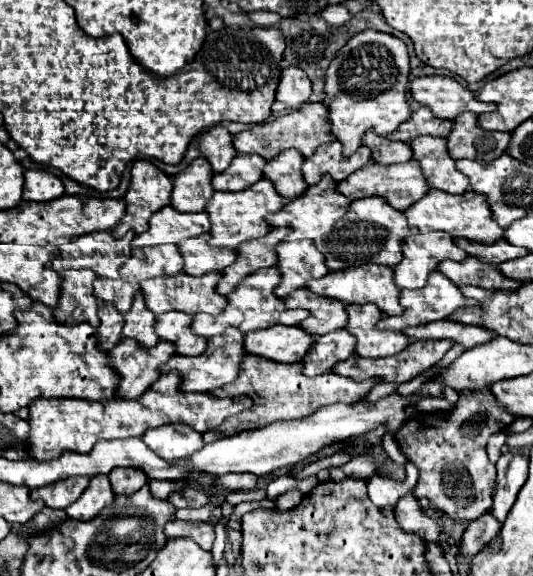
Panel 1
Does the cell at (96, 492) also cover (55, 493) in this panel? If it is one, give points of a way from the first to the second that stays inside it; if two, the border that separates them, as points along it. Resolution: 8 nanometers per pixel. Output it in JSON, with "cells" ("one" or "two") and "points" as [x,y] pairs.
{"cells":"two","points":[[65,510],[80,498],[91,479]]}

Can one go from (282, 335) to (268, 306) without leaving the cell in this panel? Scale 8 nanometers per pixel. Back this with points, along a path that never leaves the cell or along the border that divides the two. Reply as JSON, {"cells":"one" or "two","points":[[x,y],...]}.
{"cells":"two","points":[[245,335],[256,330],[271,328],[273,325],[276,324],[285,324],[286,326],[300,325]]}

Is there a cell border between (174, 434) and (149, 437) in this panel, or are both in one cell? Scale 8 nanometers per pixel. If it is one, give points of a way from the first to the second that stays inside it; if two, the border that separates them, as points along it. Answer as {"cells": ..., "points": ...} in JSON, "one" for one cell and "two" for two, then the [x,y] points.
{"cells":"one","points":[[161,438]]}

